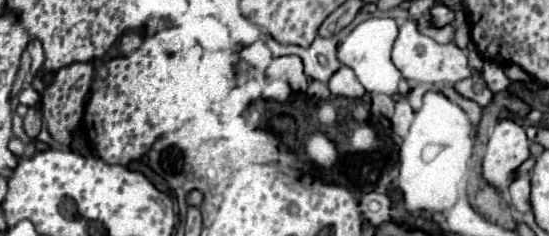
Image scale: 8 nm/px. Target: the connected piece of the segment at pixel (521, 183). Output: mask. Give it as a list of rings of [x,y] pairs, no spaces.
[[[529,157],[525,163],[521,163],[513,175],[511,185],[507,187],[509,195],[513,195],[513,207],[519,213],[527,213],[531,211],[529,205],[529,173],[533,169],[533,157]]]

